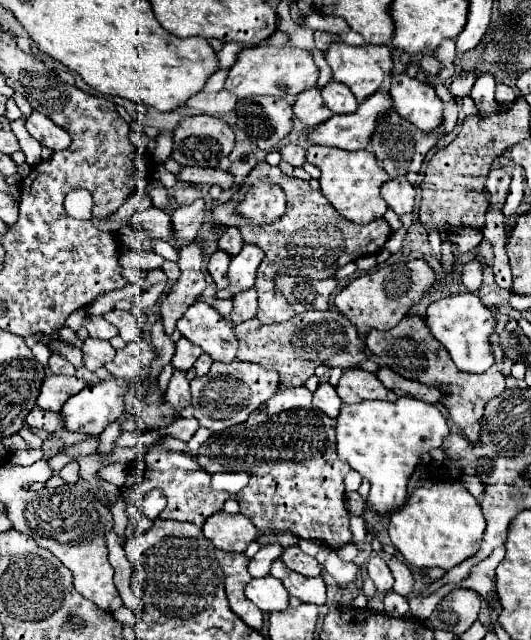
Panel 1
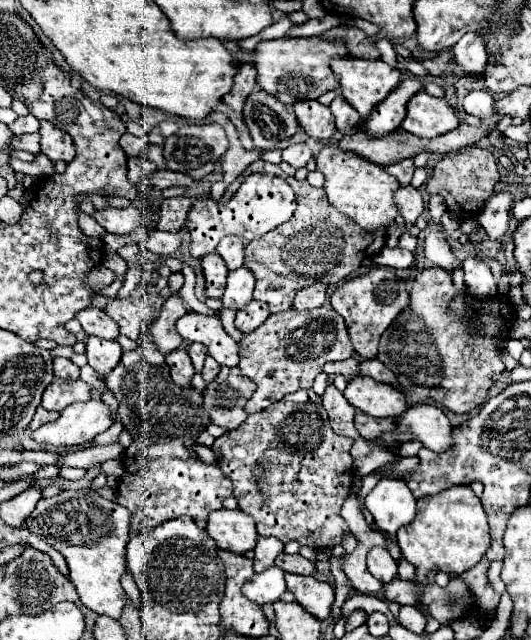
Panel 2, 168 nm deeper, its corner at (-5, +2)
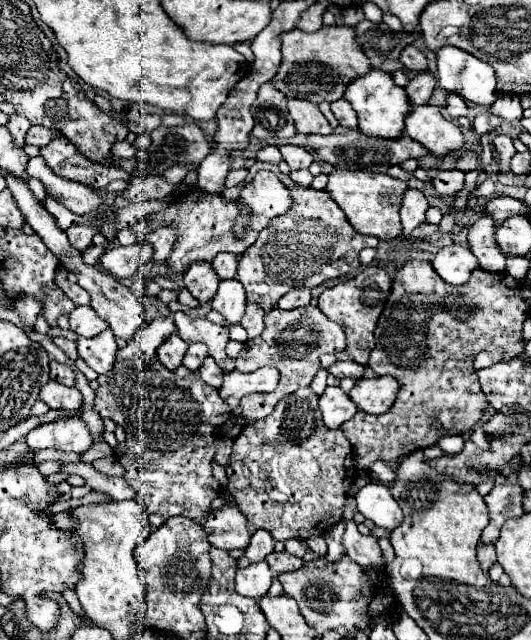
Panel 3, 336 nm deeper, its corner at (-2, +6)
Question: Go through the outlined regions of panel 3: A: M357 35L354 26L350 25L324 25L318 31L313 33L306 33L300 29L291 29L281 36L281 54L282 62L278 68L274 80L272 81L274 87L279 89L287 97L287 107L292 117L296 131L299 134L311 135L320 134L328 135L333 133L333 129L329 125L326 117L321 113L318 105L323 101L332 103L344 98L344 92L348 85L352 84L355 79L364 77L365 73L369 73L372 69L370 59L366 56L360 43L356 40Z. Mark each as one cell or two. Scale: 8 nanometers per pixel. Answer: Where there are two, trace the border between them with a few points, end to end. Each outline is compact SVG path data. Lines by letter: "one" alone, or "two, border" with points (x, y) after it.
A: two, border (287, 100), (290, 98), (302, 98), (317, 105)

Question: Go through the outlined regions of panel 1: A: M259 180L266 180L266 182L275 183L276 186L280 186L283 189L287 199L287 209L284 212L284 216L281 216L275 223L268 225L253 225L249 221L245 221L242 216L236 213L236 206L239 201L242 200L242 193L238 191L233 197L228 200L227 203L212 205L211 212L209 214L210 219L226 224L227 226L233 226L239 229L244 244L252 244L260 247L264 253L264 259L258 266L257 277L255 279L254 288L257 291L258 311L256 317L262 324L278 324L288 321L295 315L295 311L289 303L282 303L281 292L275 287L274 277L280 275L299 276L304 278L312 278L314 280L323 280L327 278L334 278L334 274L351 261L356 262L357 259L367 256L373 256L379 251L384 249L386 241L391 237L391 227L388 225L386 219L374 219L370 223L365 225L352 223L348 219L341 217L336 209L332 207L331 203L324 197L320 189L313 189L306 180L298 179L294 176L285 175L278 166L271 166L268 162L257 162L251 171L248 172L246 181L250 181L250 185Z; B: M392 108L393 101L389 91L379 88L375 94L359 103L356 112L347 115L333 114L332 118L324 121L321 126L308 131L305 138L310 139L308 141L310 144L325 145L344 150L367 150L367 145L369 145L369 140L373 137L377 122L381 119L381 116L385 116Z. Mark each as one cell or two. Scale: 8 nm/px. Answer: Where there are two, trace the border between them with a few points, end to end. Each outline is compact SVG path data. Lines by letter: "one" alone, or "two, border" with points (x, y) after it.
A: one
B: one

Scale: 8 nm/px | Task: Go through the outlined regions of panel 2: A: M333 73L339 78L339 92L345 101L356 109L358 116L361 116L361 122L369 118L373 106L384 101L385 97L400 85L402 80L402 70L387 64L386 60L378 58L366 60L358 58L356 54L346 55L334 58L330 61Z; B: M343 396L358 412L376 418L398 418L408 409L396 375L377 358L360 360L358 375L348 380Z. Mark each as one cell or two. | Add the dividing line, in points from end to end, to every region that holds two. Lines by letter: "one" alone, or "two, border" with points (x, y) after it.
A: one
B: two, border (358, 374), (378, 380), (397, 386)

